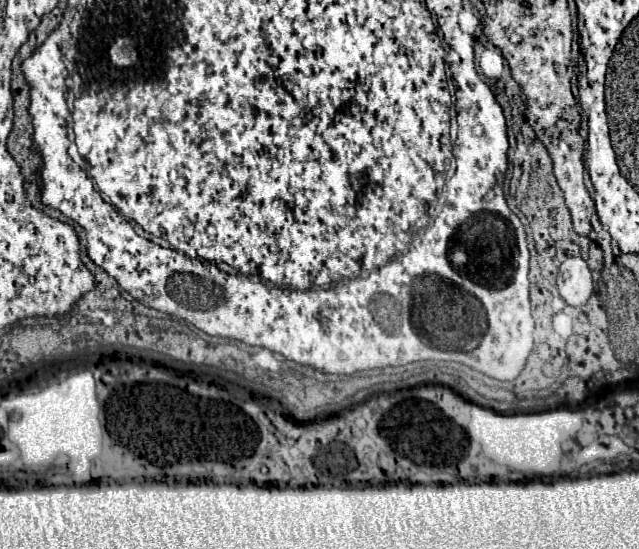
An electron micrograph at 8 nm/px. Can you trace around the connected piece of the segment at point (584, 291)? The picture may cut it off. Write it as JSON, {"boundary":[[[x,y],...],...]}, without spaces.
{"boundary":[[[568,257],[560,265],[556,285],[562,299],[572,307],[584,305],[588,297],[594,293],[592,273],[590,273],[588,263],[582,257]]]}

